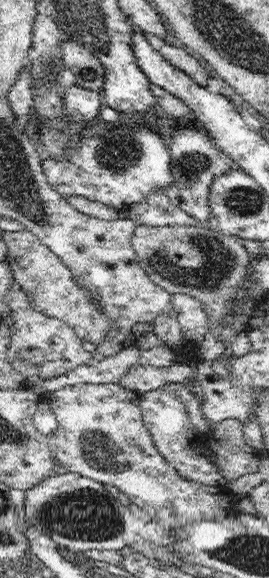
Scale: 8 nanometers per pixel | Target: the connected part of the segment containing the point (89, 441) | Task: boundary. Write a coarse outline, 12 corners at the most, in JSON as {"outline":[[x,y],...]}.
{"outline":[[115,383],[49,394],[61,471],[113,484],[191,530],[238,511],[155,447],[141,395]]}

